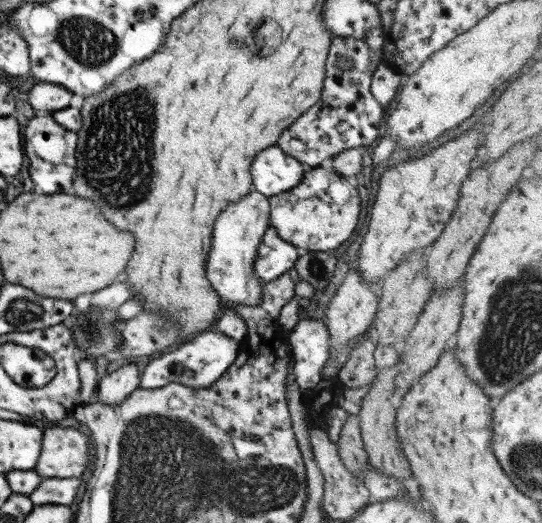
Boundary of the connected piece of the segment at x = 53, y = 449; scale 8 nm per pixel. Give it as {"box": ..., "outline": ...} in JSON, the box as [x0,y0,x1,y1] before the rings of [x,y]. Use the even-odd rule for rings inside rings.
{"box":[33,427,89,478],"outline":[[[50,427],[42,432],[40,455],[33,468],[41,478],[80,477],[89,468],[88,436],[71,427]]]}

